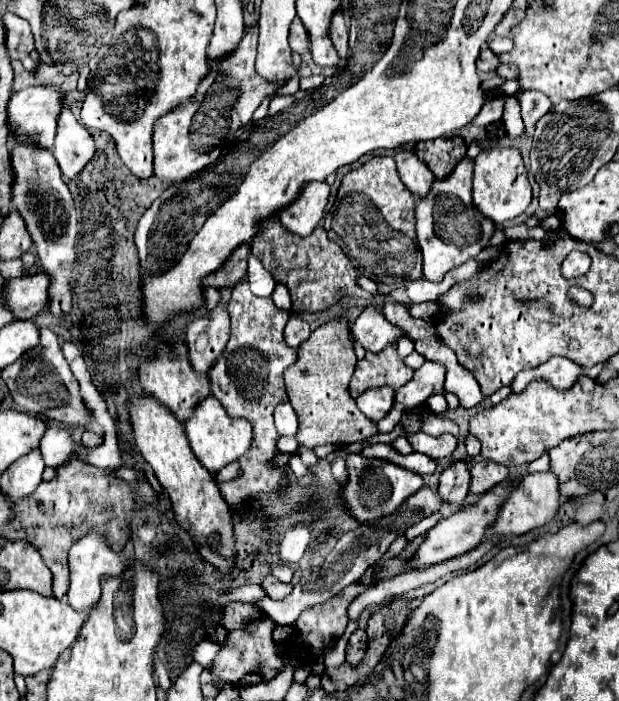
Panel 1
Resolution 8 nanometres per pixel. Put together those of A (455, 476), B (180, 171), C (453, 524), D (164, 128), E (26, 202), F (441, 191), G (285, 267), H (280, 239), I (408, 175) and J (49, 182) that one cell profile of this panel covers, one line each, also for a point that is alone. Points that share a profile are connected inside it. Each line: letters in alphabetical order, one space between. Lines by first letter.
A
B D
C
E J
F
G H
I

